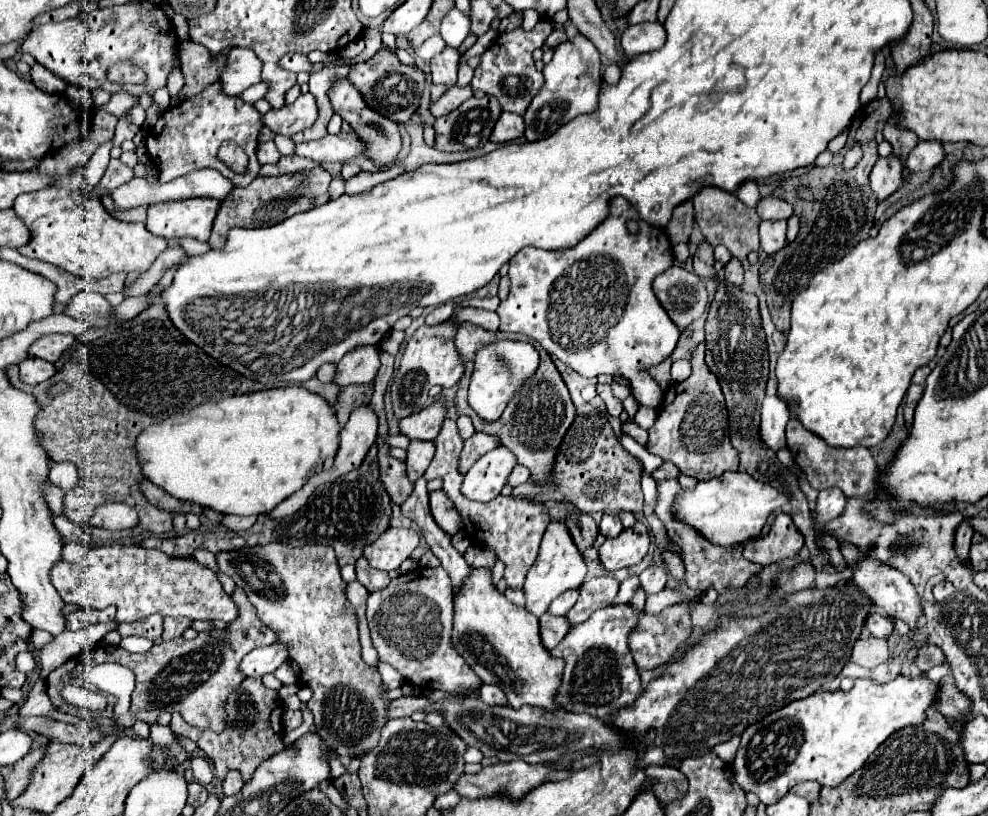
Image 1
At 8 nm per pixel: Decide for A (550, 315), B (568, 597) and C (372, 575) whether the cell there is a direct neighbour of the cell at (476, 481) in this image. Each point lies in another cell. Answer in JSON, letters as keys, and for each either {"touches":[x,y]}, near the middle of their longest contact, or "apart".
{"A":"apart","B":"apart","C":"apart"}

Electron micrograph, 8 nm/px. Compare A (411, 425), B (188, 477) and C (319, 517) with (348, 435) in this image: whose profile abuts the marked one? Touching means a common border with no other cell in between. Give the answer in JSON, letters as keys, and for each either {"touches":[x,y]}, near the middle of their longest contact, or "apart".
{"A":"apart","B":{"touches":[293,494]},"C":{"touches":[315,489]}}

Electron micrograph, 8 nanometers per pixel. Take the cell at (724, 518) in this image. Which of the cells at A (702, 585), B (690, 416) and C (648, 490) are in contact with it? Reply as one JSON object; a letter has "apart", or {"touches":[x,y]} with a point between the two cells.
{"A":{"touches":[696,529]},"B":{"touches":[718,476]},"C":"apart"}

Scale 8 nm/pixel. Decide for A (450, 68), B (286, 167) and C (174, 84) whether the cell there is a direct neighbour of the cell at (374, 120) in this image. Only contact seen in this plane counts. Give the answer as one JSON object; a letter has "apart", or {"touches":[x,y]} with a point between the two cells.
{"A":"apart","B":"apart","C":"apart"}

